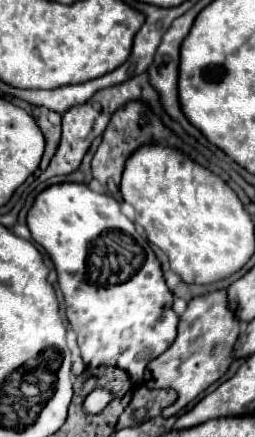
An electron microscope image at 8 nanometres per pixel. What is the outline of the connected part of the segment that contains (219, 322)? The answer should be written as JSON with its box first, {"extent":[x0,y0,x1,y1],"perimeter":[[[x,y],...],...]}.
{"extent":[143,290,239,418],"perimeter":[[[225,290],[197,296],[187,304],[187,310],[179,318],[179,334],[171,348],[167,348],[159,358],[147,364],[143,384],[147,388],[173,388],[179,398],[173,406],[163,410],[169,418],[193,402],[201,392],[205,392],[213,382],[217,382],[233,362],[233,346],[239,336],[239,322],[227,310]]]}

